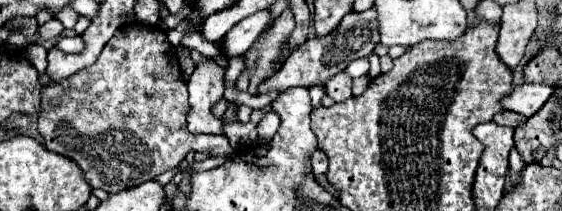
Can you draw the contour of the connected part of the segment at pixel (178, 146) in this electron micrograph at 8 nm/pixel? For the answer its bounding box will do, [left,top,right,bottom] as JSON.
[38,22,232,192]

